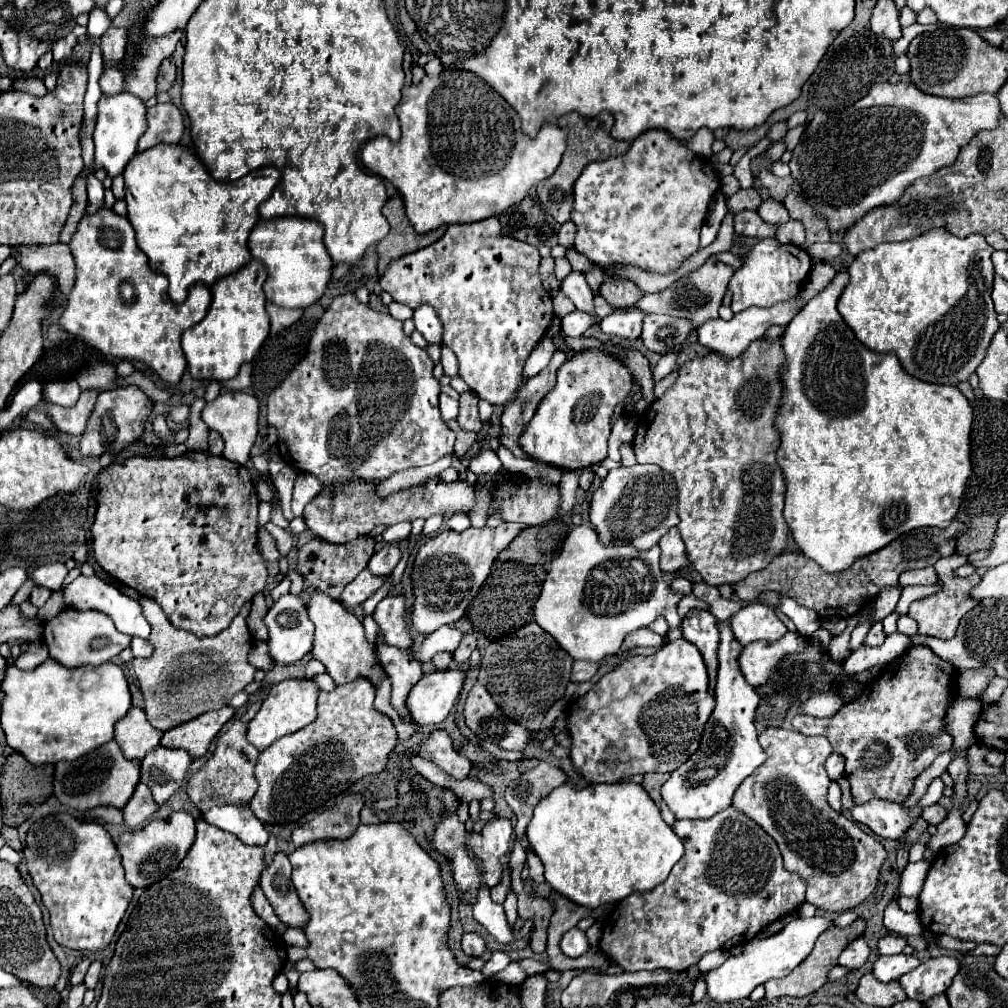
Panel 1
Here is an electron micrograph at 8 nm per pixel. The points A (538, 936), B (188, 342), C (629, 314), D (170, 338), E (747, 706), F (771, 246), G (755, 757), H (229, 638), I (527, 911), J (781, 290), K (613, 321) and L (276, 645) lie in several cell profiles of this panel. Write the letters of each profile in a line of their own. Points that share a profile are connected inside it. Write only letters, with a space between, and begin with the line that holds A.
A I
B
C K
D
E G
F J
H
L

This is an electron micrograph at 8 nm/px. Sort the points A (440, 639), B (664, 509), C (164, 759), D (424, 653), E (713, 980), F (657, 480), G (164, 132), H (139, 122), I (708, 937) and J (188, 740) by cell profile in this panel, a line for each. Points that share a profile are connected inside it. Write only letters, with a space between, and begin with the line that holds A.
A D
B F
C
E
G
H
I
J

